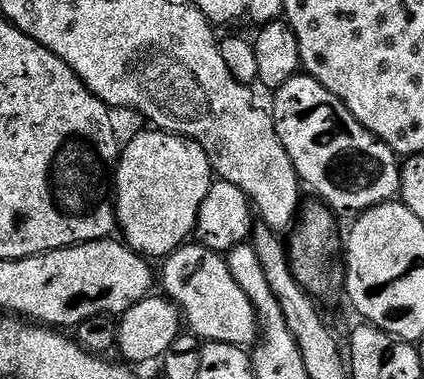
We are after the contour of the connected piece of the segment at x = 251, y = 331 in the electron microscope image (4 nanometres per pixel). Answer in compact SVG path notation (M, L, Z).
M188 242L182 248L176 248L162 264L162 295L179 307L186 327L191 327L200 336L200 341L235 344L246 349L260 339L259 316L253 302L249 302L245 290L237 286L237 278L233 278L226 259L220 253L198 242Z

